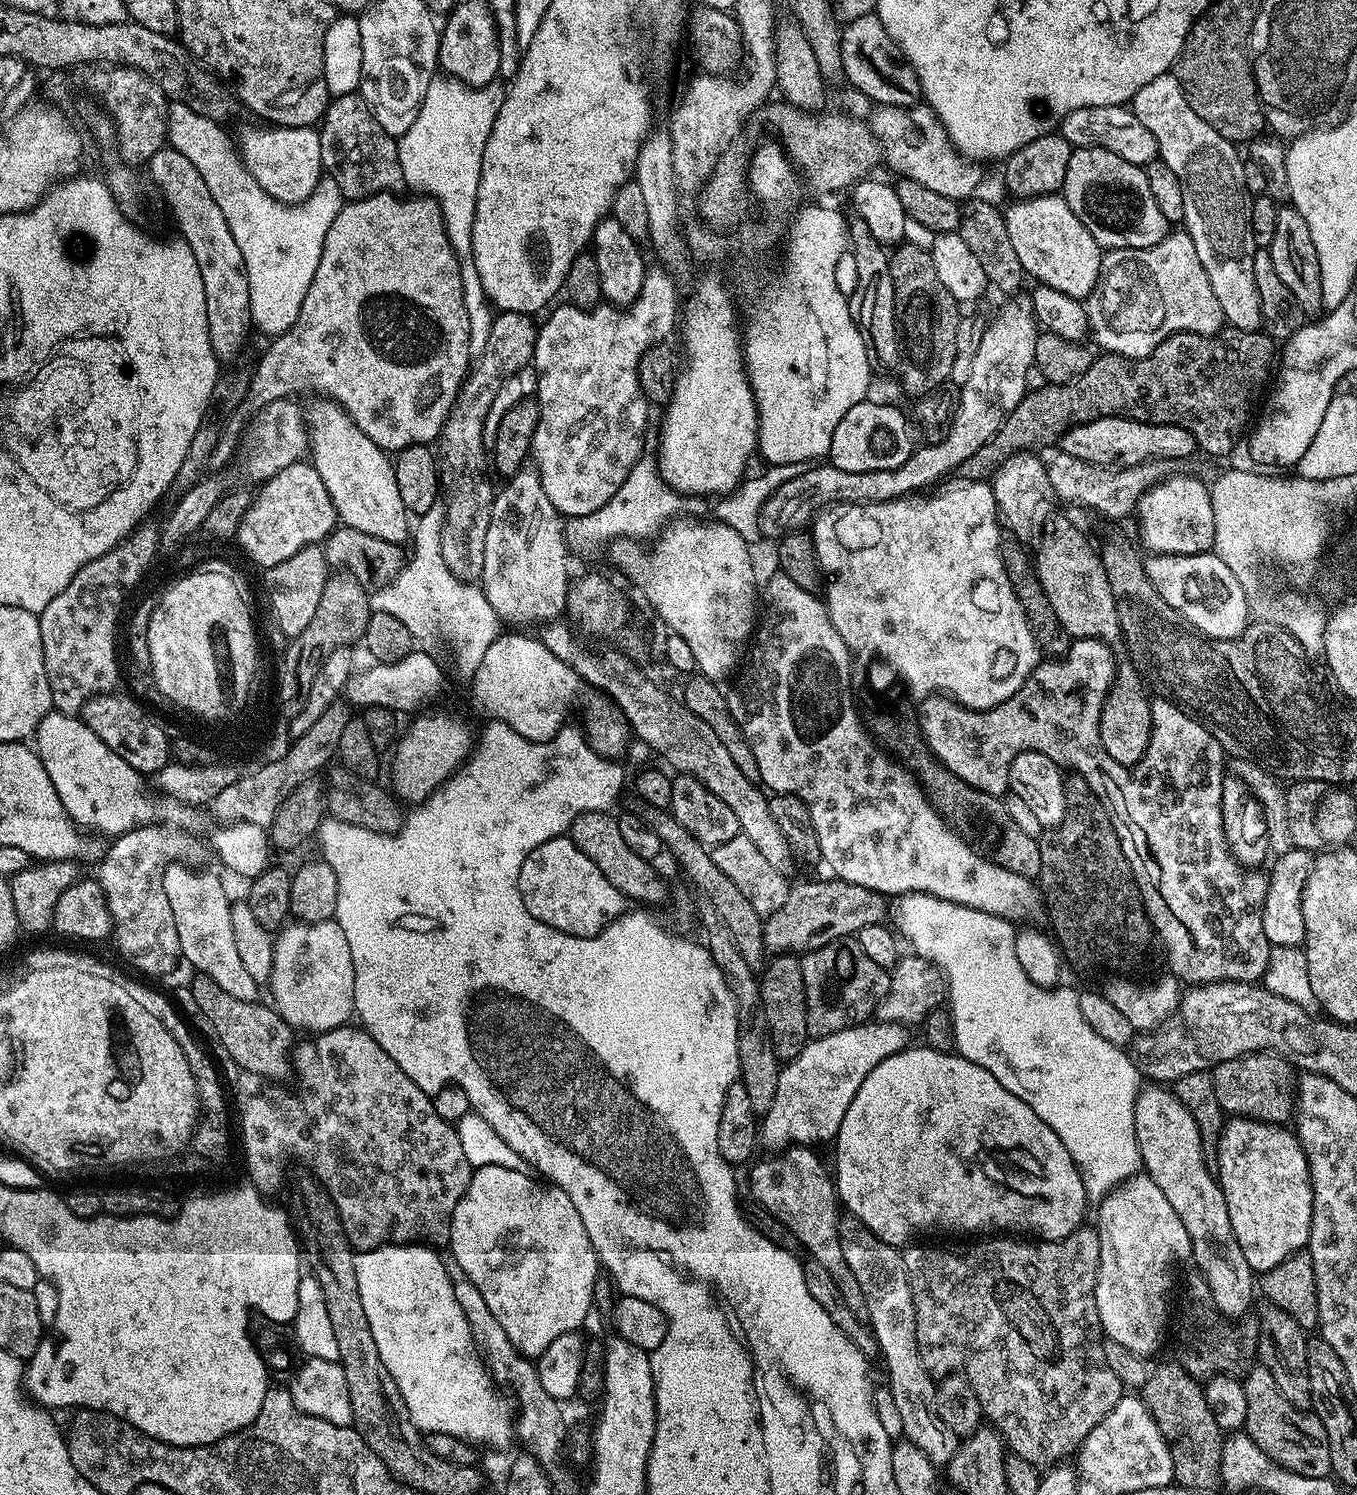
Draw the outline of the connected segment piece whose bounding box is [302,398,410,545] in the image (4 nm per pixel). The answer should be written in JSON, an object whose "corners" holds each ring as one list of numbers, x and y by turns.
{"corners":[[316,399,320,400,310,401,302,412,308,429,310,463,318,470,322,486,326,486,334,502,337,517,365,534,401,545,410,536,410,513,402,506,389,453,366,438,335,400]]}

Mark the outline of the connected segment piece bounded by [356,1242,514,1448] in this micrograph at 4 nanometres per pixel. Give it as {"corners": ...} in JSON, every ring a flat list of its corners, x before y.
{"corners":[[420,1242,385,1244,382,1248,359,1253,356,1264,362,1283,358,1289,366,1317,372,1324,371,1333,374,1338,388,1338,388,1332,392,1330,392,1338,398,1338,398,1348,402,1350,398,1354,400,1366,414,1366,414,1374,410,1368,395,1374,400,1374,396,1382,405,1399,409,1418,421,1433,441,1432,467,1440,473,1446,489,1444,492,1448,504,1448,514,1440,514,1416,512,1412,508,1413,508,1404,500,1397,501,1389,494,1383,485,1357,473,1340,466,1314,455,1298,455,1286,448,1273,448,1265,443,1259,440,1261,440,1256,439,1251]]}

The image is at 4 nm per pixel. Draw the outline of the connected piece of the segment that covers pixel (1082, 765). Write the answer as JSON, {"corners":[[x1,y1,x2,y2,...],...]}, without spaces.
{"corners":[[1073,639,1069,643,1068,651,1063,656,1048,658,1037,664,1036,669,1026,678,1026,682,1009,700,993,708,988,708,984,712,980,712,976,708,968,708,947,694,933,694,923,697,919,701,918,723,920,732,923,733,924,740,927,741,936,757,950,771,958,774,958,778,962,778,962,782,966,782,991,796,1003,797,1009,791,1010,766,1014,762,1014,758,1023,752,1046,754,1046,758,1050,758,1055,764,1060,765,1061,769,1067,770,1086,781,1092,793,1104,803,1106,816,1112,819,1110,827,1112,831,1118,834,1122,854,1126,854,1126,858,1130,862,1140,897,1144,899,1144,909,1148,911,1148,920,1152,924,1153,933,1158,937,1158,940,1164,943,1164,948,1168,951,1168,964,1172,967,1169,968,1171,975,1188,986,1213,984,1219,980,1236,980,1239,984,1259,981,1267,968,1267,960,1270,958,1273,947,1268,943,1266,934,1262,930,1262,914,1264,913,1268,881,1263,875,1259,876,1261,874,1259,871,1242,870,1236,860,1228,855,1228,843,1224,837,1224,827,1222,826,1222,786,1226,775,1224,748,1216,741,1214,734,1210,734,1210,730,1203,728,1193,716,1188,715,1183,708,1172,706,1169,707,1168,721,1165,724,1153,723,1152,737,1148,743,1148,749,1144,752,1144,757,1131,767,1127,764,1114,762,1114,758,1110,758,1110,754,1106,754,1100,741,1100,715,1102,714,1104,699,1108,696,1108,689,1112,687,1112,680,1116,676,1116,662,1117,657,1114,655,1113,649,1109,648,1107,644,1103,644,1101,640]]}

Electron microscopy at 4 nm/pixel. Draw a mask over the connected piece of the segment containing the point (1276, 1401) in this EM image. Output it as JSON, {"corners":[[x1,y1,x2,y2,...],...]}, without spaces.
{"corners":[[1263,1366,1255,1367,1249,1367,1242,1376,1246,1390,1246,1422,1243,1431,1256,1443,1258,1450,1262,1450,1262,1454,1284,1469,1301,1474,1302,1477,1329,1477,1332,1466,1326,1426,1322,1426,1320,1419,1311,1411,1294,1407,1290,1398,1278,1390,1278,1382,1274,1382,1274,1374,1270,1374,1270,1370]]}

